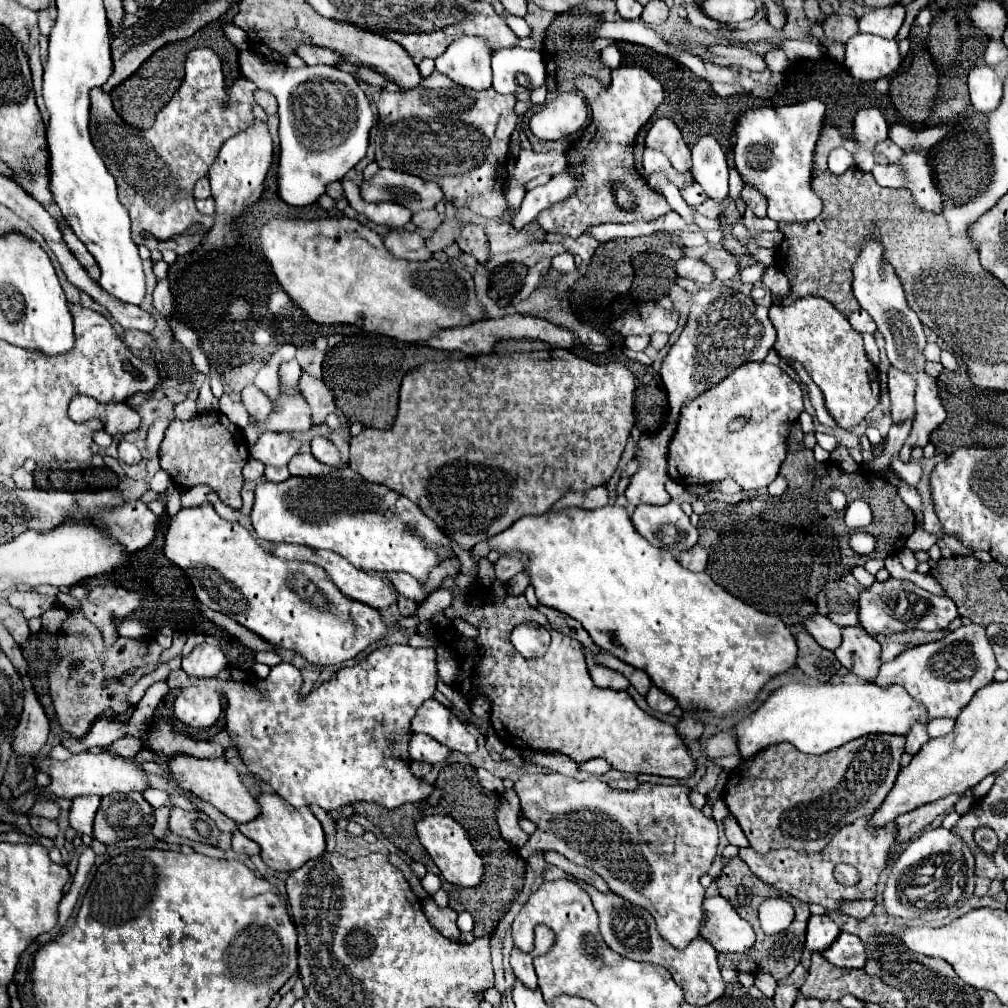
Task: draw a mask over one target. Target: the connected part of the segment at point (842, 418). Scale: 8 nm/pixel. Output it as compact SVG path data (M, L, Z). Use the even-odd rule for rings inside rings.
M806 296L790 306L772 306L770 320L778 330L774 350L784 360L800 362L814 384L822 390L826 408L840 428L854 428L860 424L880 400L878 370L866 358L862 334L856 332L844 314L840 314L822 296Z

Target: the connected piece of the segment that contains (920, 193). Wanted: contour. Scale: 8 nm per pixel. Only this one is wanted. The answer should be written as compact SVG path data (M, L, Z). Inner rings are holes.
M912 148L902 154L902 158L898 160L898 166L906 174L906 182L908 182L908 190L912 194L914 206L918 206L920 212L940 214L944 210L944 202L932 178L930 150Z

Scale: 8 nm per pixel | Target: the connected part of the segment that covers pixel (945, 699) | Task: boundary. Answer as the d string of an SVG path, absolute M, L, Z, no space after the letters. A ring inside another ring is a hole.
M970 624L950 632L944 640L906 648L894 660L884 662L880 666L876 684L902 684L910 696L926 706L930 718L958 718L972 696L986 684L994 682L996 668L998 664L986 636L986 628Z

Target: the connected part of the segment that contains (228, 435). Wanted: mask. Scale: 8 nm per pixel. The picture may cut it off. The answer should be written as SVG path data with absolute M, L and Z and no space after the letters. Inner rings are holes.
M222 412L198 414L188 422L172 420L164 440L160 444L160 466L172 480L182 484L182 488L192 488L198 484L208 484L220 500L230 508L240 508L242 498L242 468L248 460L248 446L238 426L234 426Z

